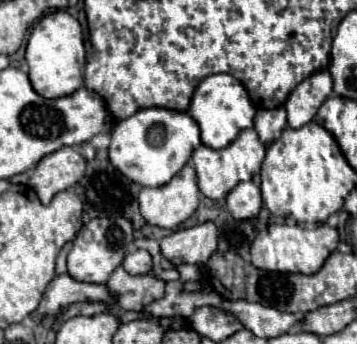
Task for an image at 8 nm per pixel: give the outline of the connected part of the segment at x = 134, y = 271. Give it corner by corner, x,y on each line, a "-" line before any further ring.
136,250
124,258
122,268
126,268
126,272
130,272
132,276
150,274
152,272
152,256
146,250

